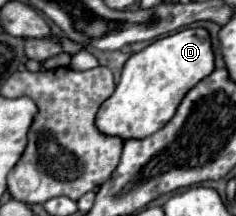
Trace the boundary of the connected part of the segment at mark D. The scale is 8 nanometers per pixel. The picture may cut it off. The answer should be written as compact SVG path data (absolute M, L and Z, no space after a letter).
M185 27L175 35L161 37L131 55L123 67L115 93L101 105L97 127L105 135L127 139L145 139L159 131L177 111L181 99L205 77L213 73L215 53L211 35L205 27Z

